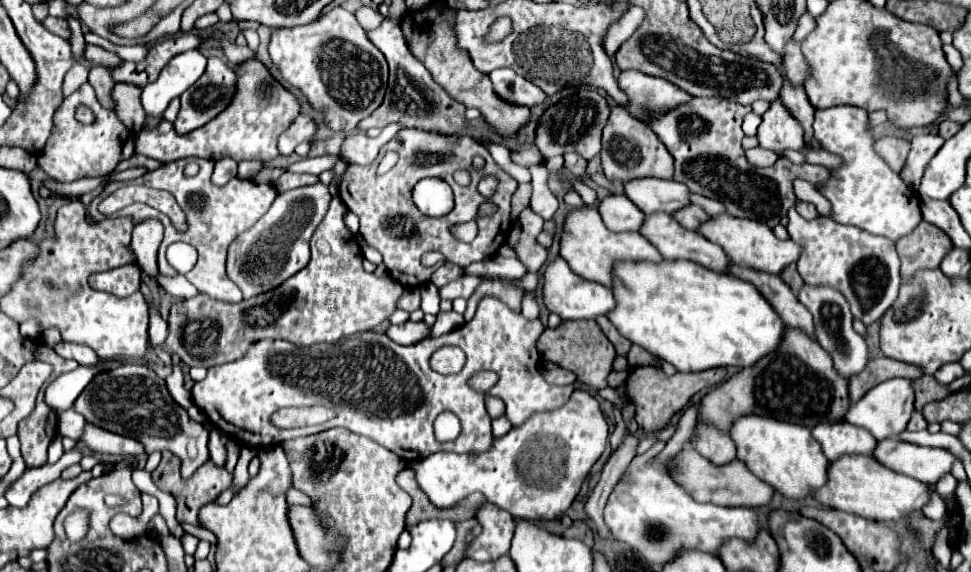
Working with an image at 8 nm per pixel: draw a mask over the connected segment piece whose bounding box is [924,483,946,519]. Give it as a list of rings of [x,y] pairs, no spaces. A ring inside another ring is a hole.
[[[928,485],[928,491],[932,491],[932,503],[928,503],[928,507],[924,507],[924,515],[928,519],[942,519],[944,517],[944,503],[940,499],[940,495],[936,493],[936,485]]]

